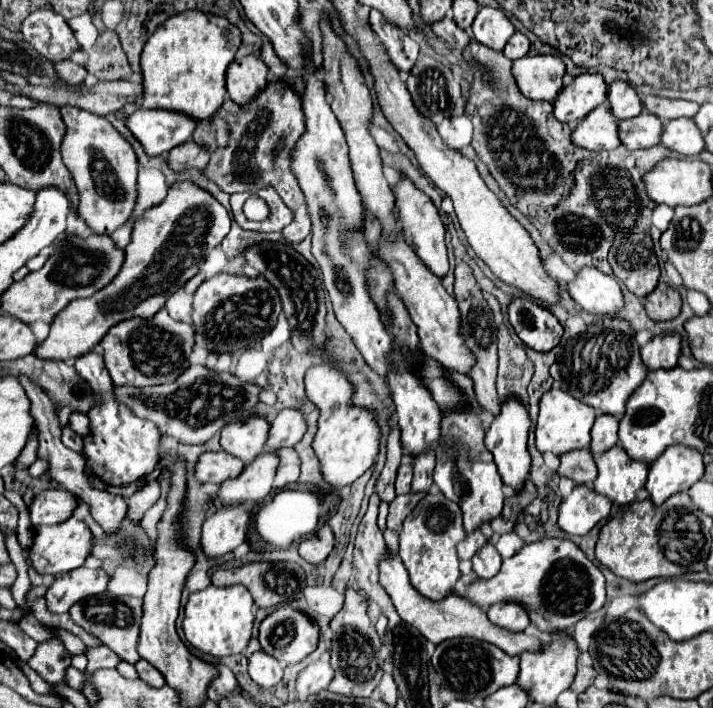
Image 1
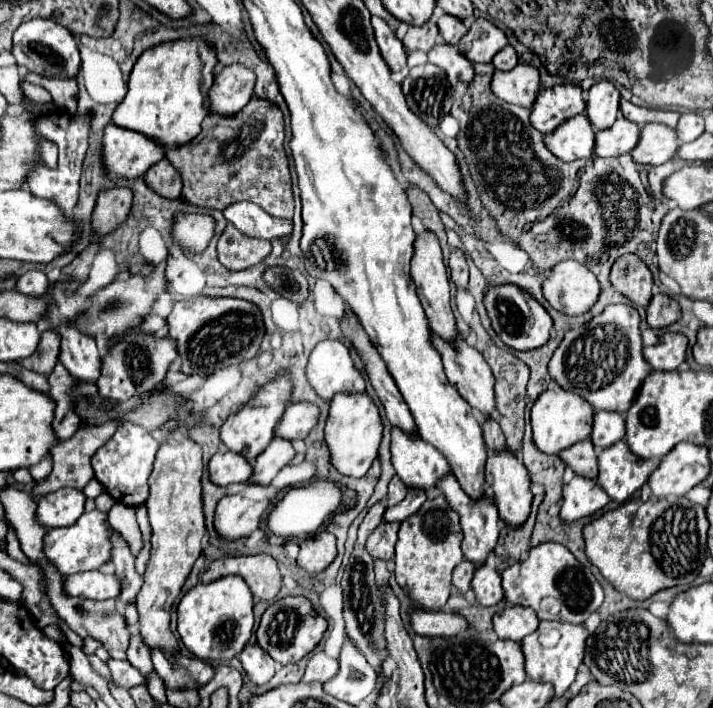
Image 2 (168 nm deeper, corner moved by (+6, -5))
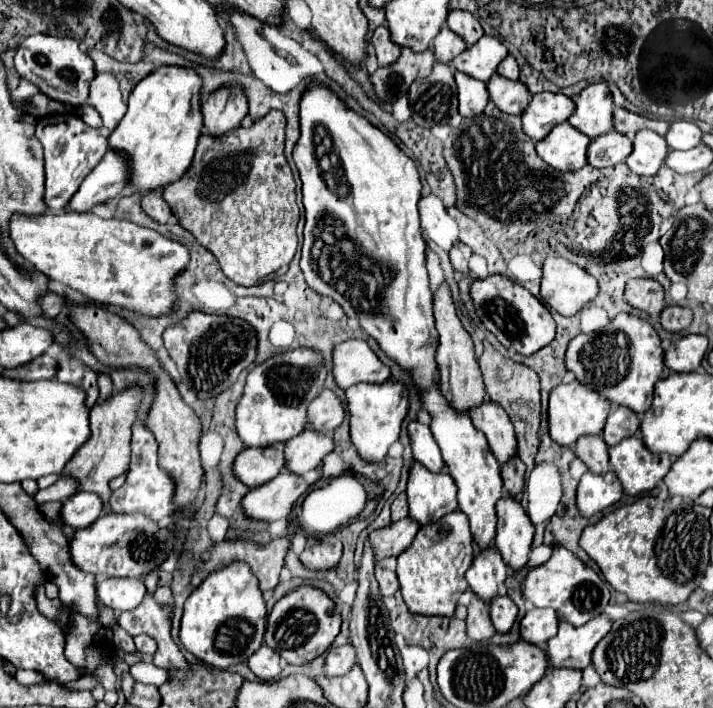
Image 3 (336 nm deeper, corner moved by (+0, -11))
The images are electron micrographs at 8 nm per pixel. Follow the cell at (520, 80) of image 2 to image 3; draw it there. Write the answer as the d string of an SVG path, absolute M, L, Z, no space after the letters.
M494 73L492 79L488 81L488 93L500 111L512 115L522 115L532 97L526 83L522 83L520 79L516 81L504 79L498 73Z

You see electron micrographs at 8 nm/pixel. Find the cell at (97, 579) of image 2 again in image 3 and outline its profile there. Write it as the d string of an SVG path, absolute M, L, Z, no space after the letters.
M132 577L106 579L102 583L96 583L98 599L106 607L112 607L114 611L126 611L136 607L136 603L140 603L140 599L144 597L144 591L146 591L144 583Z

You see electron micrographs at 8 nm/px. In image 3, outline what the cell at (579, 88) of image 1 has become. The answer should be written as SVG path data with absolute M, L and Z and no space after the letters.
M546 91L546 93L532 95L530 105L522 113L522 127L526 135L530 135L534 141L540 141L556 125L568 121L574 109L576 109L576 103L564 93Z

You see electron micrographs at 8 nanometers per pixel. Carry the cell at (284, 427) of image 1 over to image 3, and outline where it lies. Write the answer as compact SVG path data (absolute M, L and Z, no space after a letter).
M324 389L310 405L308 405L308 429L324 431L332 435L332 431L342 423L344 407L342 401L328 389Z

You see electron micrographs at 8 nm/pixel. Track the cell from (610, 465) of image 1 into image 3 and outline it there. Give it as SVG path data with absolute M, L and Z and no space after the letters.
M628 437L628 439L622 439L618 443L618 447L610 447L610 465L616 473L616 477L620 479L622 487L624 487L624 493L630 495L630 497L636 497L640 493L646 493L646 491L654 489L666 477L666 473L670 471L672 461L670 461L668 455L652 455L640 443L640 437Z

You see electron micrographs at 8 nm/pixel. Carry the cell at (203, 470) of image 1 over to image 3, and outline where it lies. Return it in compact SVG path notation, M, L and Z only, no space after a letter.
M278 443L276 447L260 447L260 451L254 451L254 447L240 451L232 465L236 479L254 489L276 477L284 465L282 447L284 443Z

